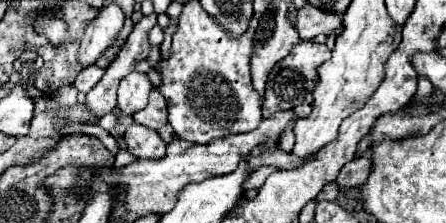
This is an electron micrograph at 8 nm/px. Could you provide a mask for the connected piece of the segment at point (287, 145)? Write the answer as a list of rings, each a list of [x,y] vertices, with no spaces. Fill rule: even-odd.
[[[290,124],[282,133],[279,140],[279,148],[283,151],[291,151],[295,143],[295,135],[293,133],[293,124]]]

